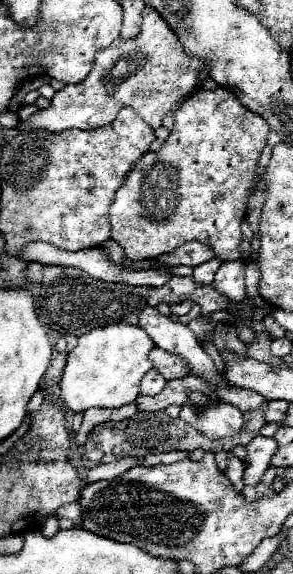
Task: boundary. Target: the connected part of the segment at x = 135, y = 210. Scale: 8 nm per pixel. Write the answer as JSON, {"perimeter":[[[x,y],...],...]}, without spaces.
{"perimeter":[[[197,90],[193,96],[185,98],[175,110],[175,124],[169,138],[157,152],[147,152],[133,166],[133,172],[125,178],[125,184],[115,192],[115,200],[109,208],[111,220],[111,240],[119,242],[127,256],[135,260],[157,258],[161,254],[173,252],[177,246],[197,240],[210,246],[216,258],[223,262],[239,260],[241,242],[241,222],[245,220],[249,188],[257,170],[257,160],[263,146],[267,144],[269,126],[267,122],[249,112],[229,90]]]}

